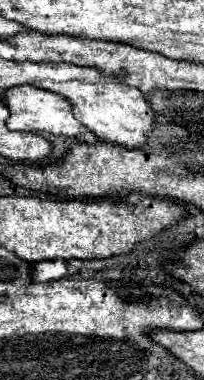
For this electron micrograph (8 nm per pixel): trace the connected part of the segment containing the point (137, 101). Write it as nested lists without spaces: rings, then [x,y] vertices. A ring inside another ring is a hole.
[[[40,81],[36,83],[40,89],[52,91],[62,95],[64,99],[70,101],[74,117],[88,129],[92,131],[98,139],[116,143],[128,149],[136,149],[144,145],[146,135],[152,131],[152,121],[154,113],[150,105],[144,101],[144,95],[128,87],[124,83],[104,83],[104,85],[88,85],[80,81],[68,81],[68,83],[54,83],[54,81]]]

